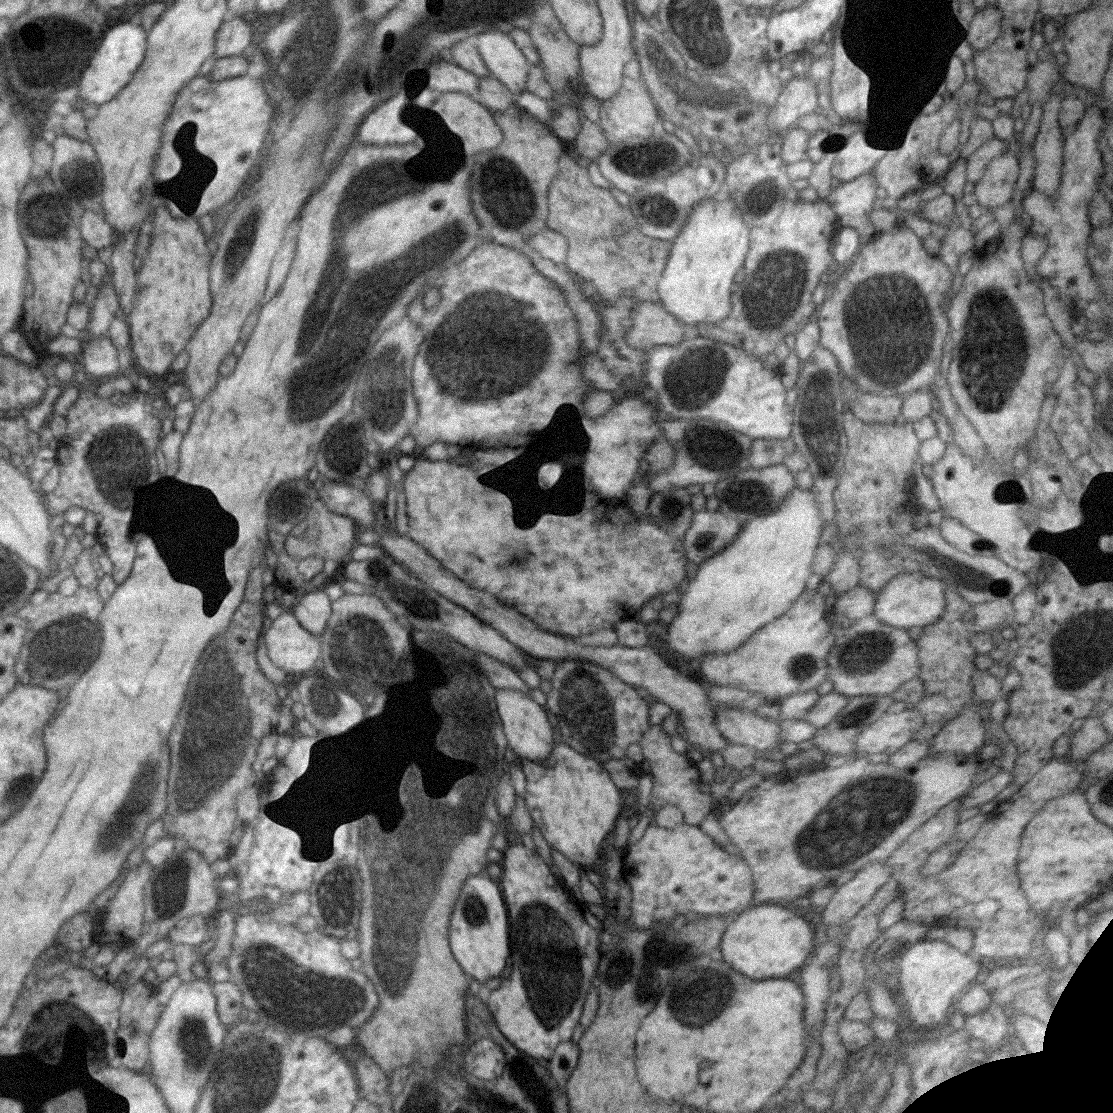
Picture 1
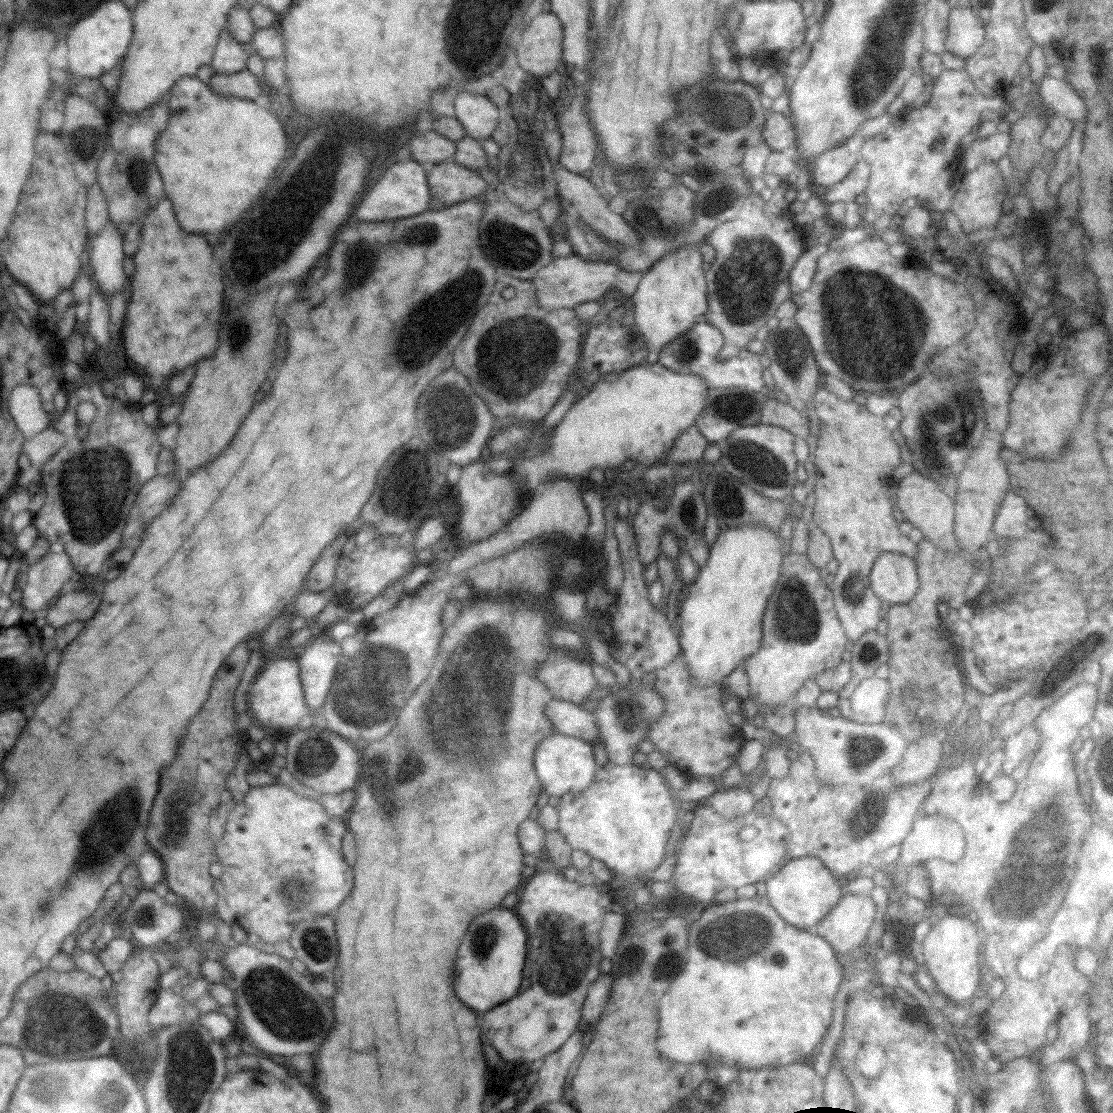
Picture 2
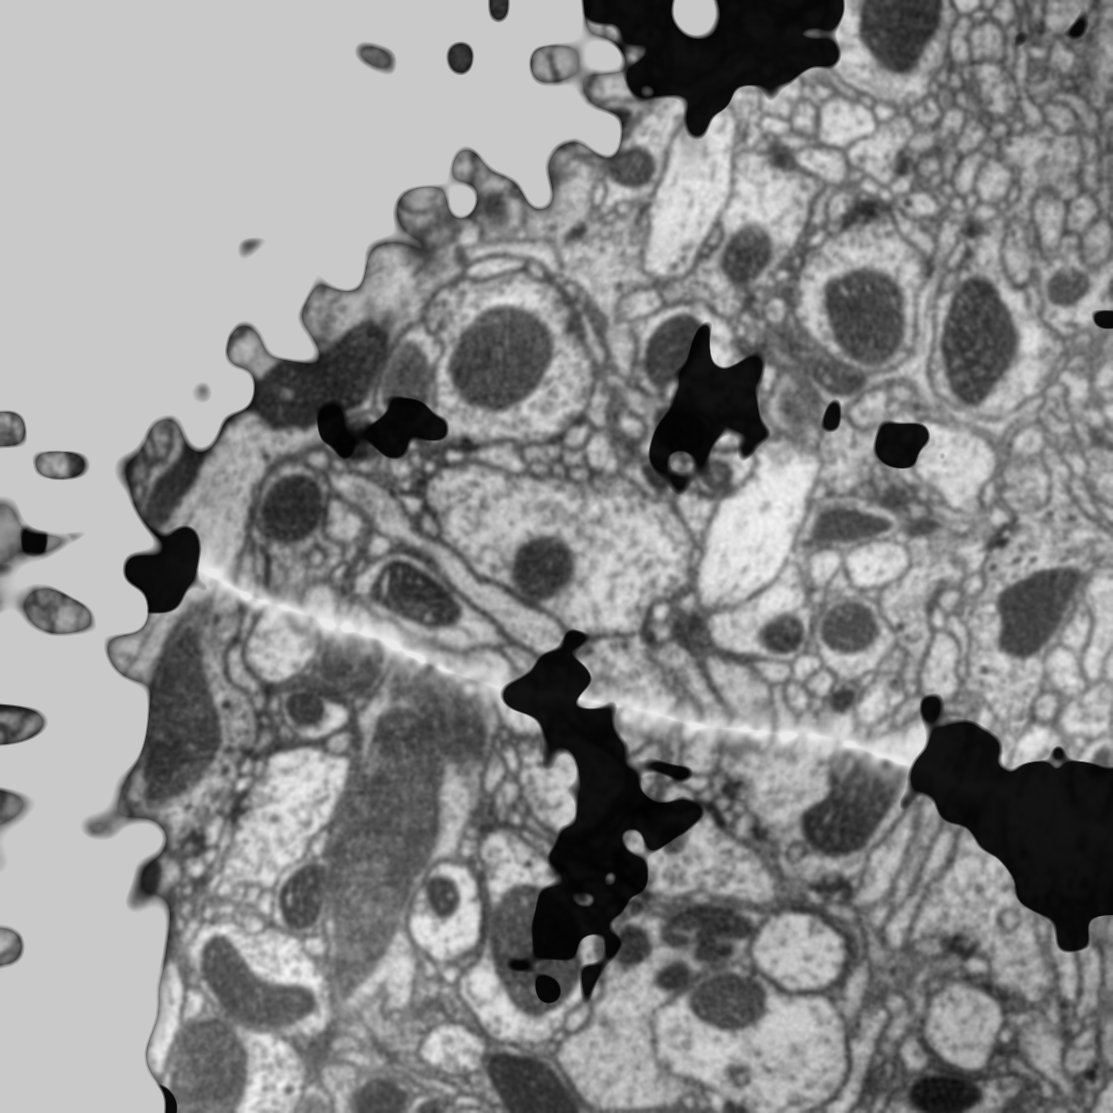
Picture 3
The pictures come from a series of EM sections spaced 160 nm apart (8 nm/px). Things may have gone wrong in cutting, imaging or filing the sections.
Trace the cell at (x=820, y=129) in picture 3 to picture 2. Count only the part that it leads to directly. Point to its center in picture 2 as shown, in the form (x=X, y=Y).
(x=828, y=169)

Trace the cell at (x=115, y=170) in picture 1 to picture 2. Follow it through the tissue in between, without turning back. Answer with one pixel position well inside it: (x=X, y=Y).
(x=175, y=29)

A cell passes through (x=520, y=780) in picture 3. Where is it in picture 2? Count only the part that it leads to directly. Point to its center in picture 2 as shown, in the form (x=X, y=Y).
(x=620, y=817)

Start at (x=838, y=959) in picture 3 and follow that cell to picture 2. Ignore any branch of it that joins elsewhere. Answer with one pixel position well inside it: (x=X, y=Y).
(x=802, y=891)

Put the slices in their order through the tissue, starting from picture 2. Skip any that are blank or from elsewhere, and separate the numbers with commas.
2, 1, 3

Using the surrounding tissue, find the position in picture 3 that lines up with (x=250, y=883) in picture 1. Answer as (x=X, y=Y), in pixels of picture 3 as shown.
(x=213, y=894)

